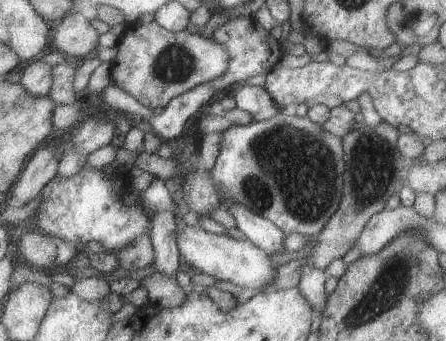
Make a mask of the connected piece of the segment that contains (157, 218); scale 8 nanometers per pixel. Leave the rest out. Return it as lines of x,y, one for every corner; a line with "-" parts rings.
158,211
150,216
148,235
153,248
155,272
168,277
174,275
180,265
179,252
175,241
176,216
172,211

